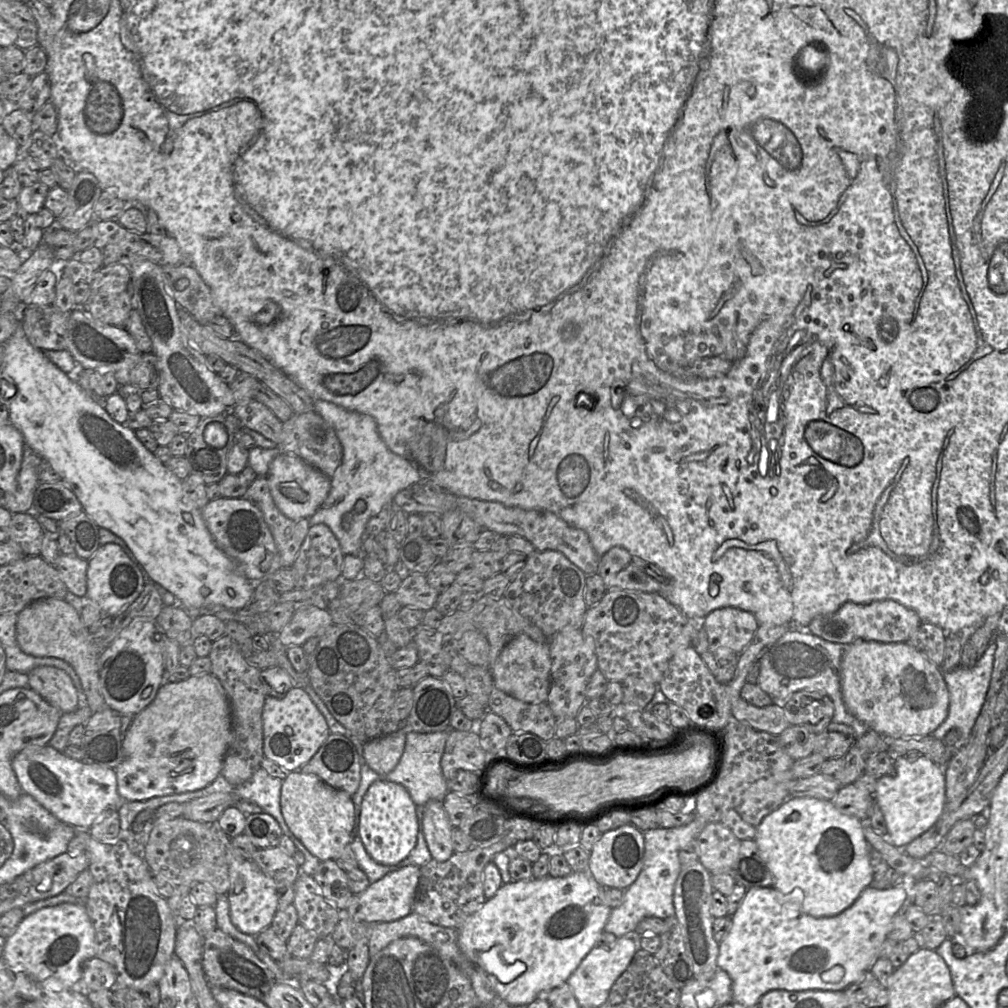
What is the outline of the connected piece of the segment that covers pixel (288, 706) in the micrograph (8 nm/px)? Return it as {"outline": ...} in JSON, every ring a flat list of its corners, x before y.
{"outline":[[291,688,283,698,267,696,262,711,263,752,287,772,299,770,330,735,326,719,303,688]]}

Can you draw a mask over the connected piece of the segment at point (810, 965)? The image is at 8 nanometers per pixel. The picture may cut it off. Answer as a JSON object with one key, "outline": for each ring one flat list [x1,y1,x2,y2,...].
{"outline":[[903,886,886,889,865,888,856,901,841,913,831,917,815,918,805,914,789,895,785,895,774,887,752,887,749,888,737,908,735,914,731,916,732,925,726,937,719,943,717,966,724,970,732,981,732,1002,730,1004,740,1004,750,1007,756,1004,759,999,771,990,806,991,806,990,826,990,844,991,850,985,856,983,863,974,870,970,870,967,879,951,882,943,887,939,887,934,893,917,900,913,905,907,907,892]]}

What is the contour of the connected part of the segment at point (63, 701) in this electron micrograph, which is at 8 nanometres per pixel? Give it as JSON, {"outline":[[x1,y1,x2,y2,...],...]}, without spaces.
{"outline":[[37,666,27,675,29,688,61,713,73,712,78,708,77,690,64,670,53,666]]}

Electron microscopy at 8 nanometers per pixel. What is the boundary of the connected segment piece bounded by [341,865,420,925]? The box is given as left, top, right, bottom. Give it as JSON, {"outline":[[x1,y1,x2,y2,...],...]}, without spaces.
{"outline":[[408,865,386,874,380,880,371,883,365,891,352,897,343,916,355,921,372,925,379,922,392,922,406,917,413,912,413,902,420,878,420,867]]}

